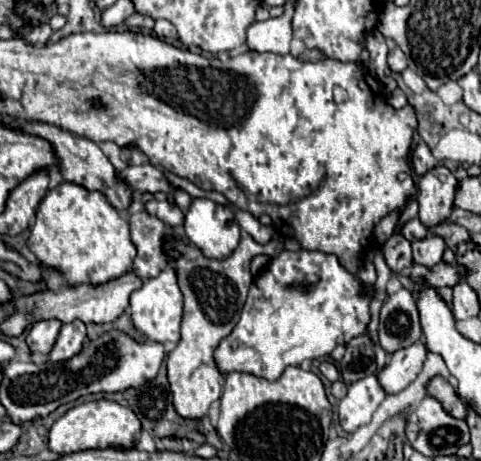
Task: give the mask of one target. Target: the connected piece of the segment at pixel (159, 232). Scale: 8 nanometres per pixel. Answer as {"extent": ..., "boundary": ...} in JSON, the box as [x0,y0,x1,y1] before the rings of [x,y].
{"extent":[130,200,174,278],"boundary":[[[134,200],[134,206],[130,206],[130,236],[136,246],[136,258],[130,270],[138,278],[154,278],[170,264],[170,258],[162,258],[162,254],[158,254],[158,242],[162,242],[166,234],[174,234],[172,228],[158,218],[150,218],[144,204]]]}

